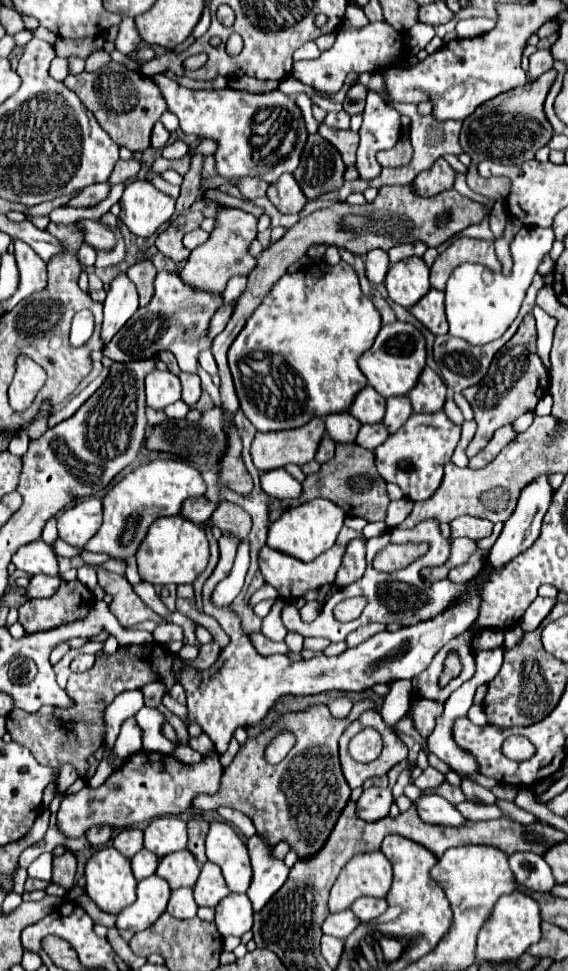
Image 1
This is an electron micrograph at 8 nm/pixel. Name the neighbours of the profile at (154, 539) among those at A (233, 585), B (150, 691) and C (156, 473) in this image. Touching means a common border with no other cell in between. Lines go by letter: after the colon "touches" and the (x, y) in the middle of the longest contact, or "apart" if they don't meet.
A: apart
B: apart
C: touches (149, 528)

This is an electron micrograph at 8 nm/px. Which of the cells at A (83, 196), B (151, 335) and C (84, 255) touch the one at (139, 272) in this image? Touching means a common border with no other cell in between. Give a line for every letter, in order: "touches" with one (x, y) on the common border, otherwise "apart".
A: apart
B: touches (153, 292)
C: apart

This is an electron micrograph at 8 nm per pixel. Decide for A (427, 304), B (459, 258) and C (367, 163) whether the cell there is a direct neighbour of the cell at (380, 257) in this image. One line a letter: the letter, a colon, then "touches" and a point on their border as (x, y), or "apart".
A: apart
B: apart
C: apart

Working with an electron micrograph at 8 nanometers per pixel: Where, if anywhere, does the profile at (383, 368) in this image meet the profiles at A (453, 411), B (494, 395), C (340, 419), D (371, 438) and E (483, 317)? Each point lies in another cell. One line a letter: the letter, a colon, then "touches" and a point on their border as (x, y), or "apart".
A: apart
B: apart
C: apart
D: apart
E: apart

